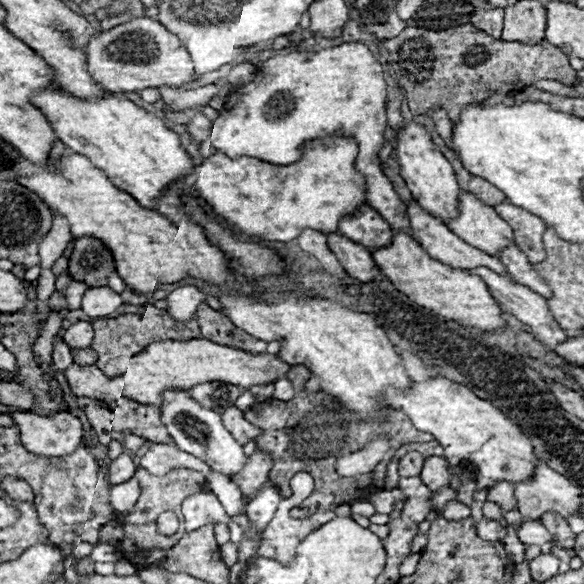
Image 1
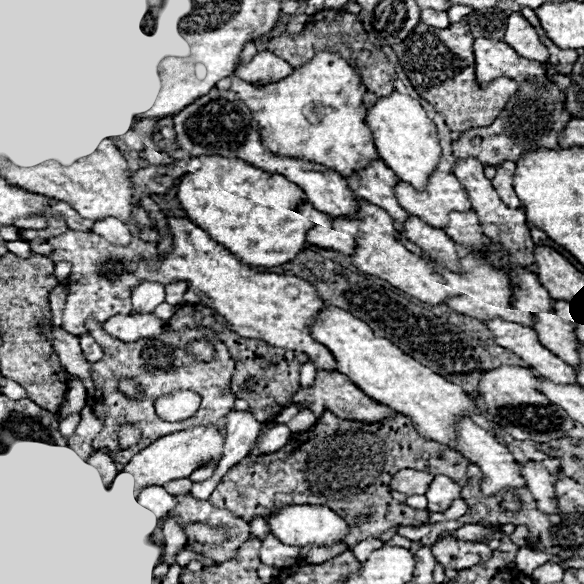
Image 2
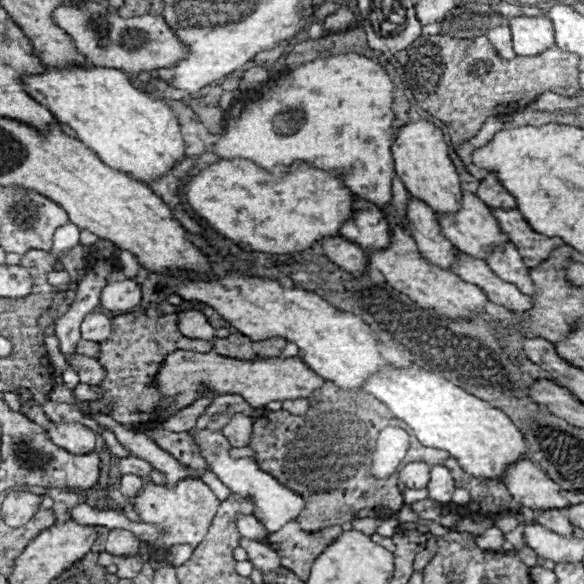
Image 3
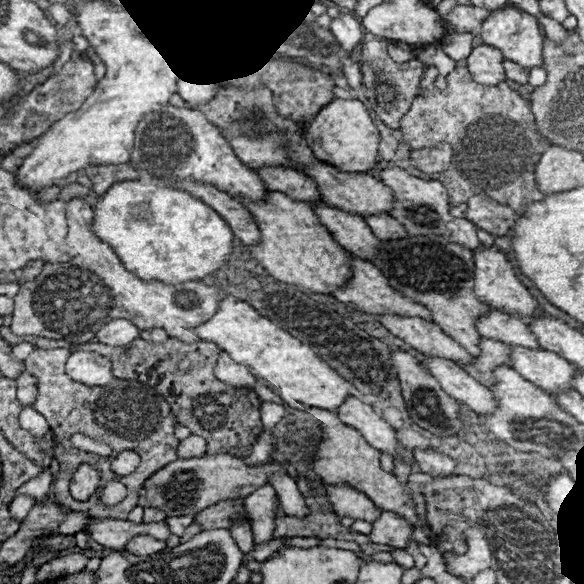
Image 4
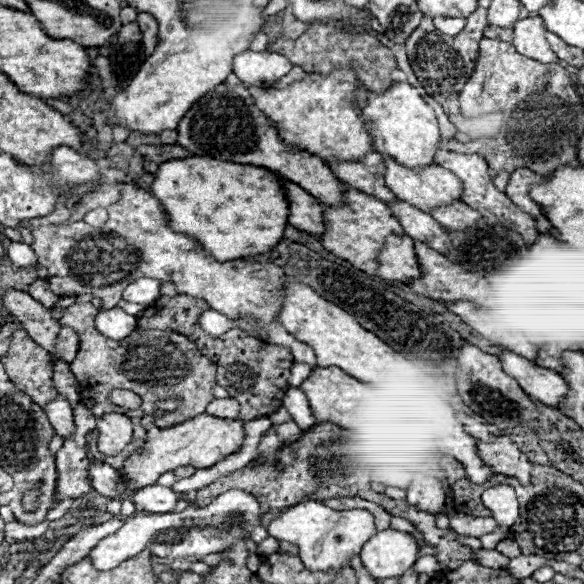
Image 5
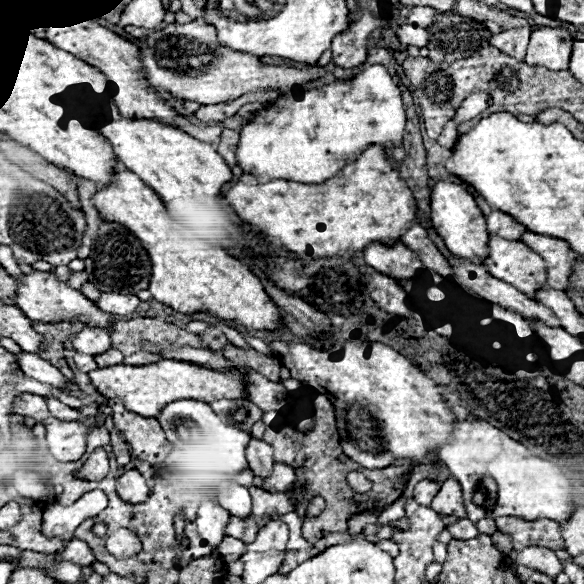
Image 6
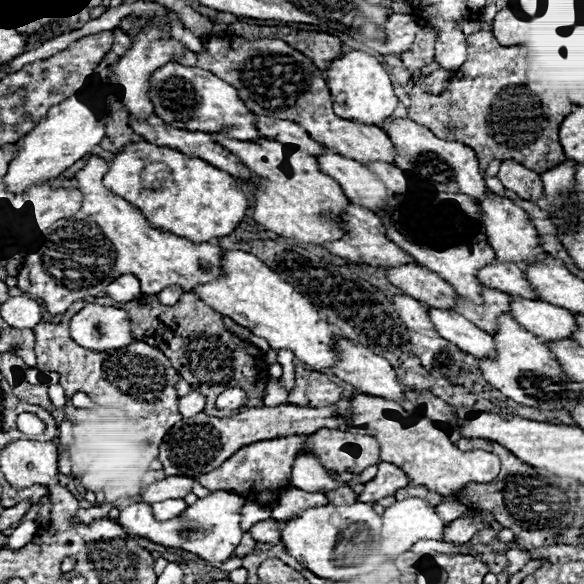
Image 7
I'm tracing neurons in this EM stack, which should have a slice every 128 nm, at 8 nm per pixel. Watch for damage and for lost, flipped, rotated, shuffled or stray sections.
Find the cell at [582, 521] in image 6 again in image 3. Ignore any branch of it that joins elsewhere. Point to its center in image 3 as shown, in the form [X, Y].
[529, 485]

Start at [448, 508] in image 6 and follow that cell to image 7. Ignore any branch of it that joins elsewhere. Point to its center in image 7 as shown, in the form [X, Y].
[390, 478]

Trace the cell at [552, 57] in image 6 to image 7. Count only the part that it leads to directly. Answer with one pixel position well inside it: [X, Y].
[511, 26]

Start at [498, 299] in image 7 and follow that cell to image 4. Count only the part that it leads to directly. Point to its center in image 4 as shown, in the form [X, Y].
[492, 354]

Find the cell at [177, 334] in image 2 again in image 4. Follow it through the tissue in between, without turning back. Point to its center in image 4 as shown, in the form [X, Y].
[130, 416]

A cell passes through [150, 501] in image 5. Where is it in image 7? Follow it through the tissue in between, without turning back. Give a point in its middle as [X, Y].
[172, 509]

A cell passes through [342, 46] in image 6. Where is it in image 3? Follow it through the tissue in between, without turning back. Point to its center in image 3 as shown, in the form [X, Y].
[343, 20]

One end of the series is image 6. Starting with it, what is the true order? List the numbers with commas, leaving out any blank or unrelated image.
6, 1, 3, 2, 5, 4, 7

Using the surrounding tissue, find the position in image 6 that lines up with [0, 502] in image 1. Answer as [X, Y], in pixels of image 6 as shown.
[18, 500]

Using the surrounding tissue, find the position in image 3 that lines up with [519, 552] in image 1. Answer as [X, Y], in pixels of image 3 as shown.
[528, 566]

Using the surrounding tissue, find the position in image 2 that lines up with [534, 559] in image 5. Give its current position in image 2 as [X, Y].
[545, 564]

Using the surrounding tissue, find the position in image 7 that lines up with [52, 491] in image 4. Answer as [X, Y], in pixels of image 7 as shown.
[62, 449]

